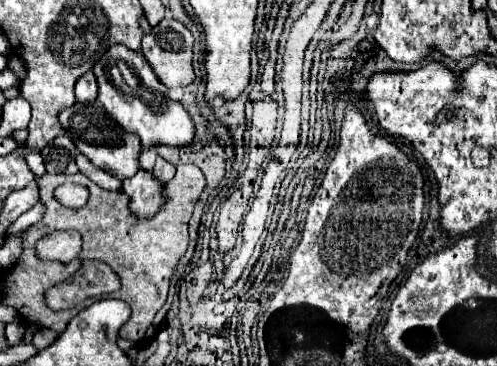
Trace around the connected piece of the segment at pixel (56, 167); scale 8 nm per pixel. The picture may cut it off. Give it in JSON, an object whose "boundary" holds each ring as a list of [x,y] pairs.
{"boundary":[[[55,137],[47,147],[41,149],[41,157],[45,163],[47,173],[77,173],[77,163],[75,163],[77,147],[71,143],[69,137]]]}

